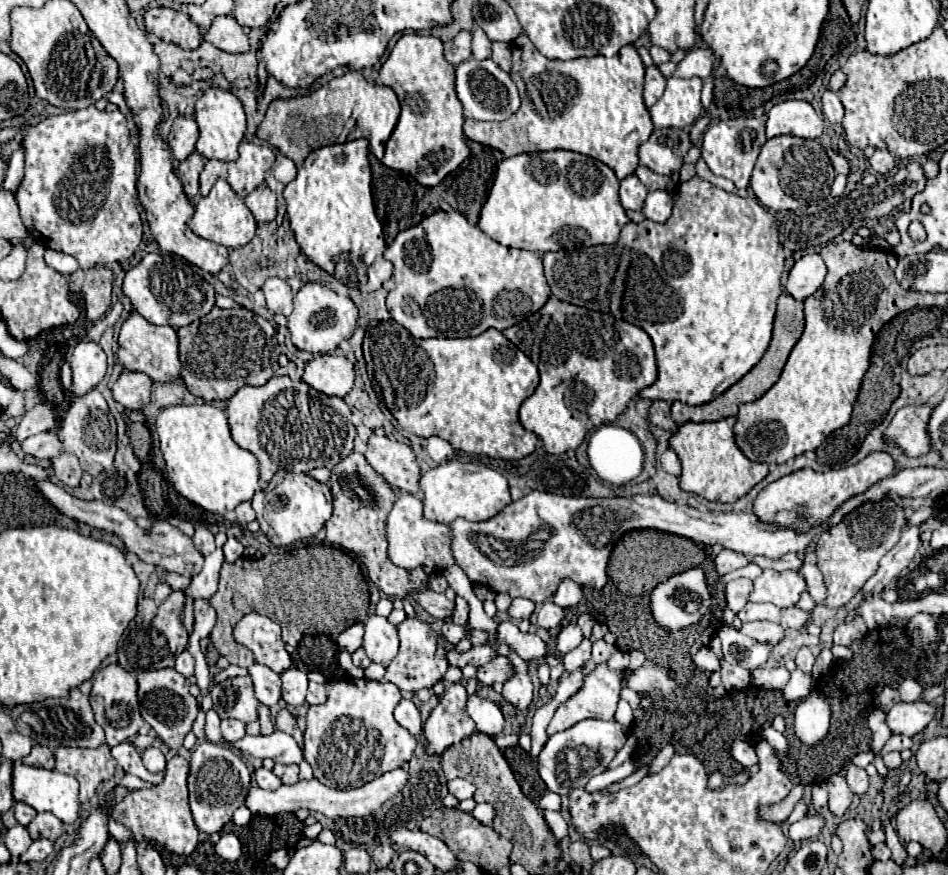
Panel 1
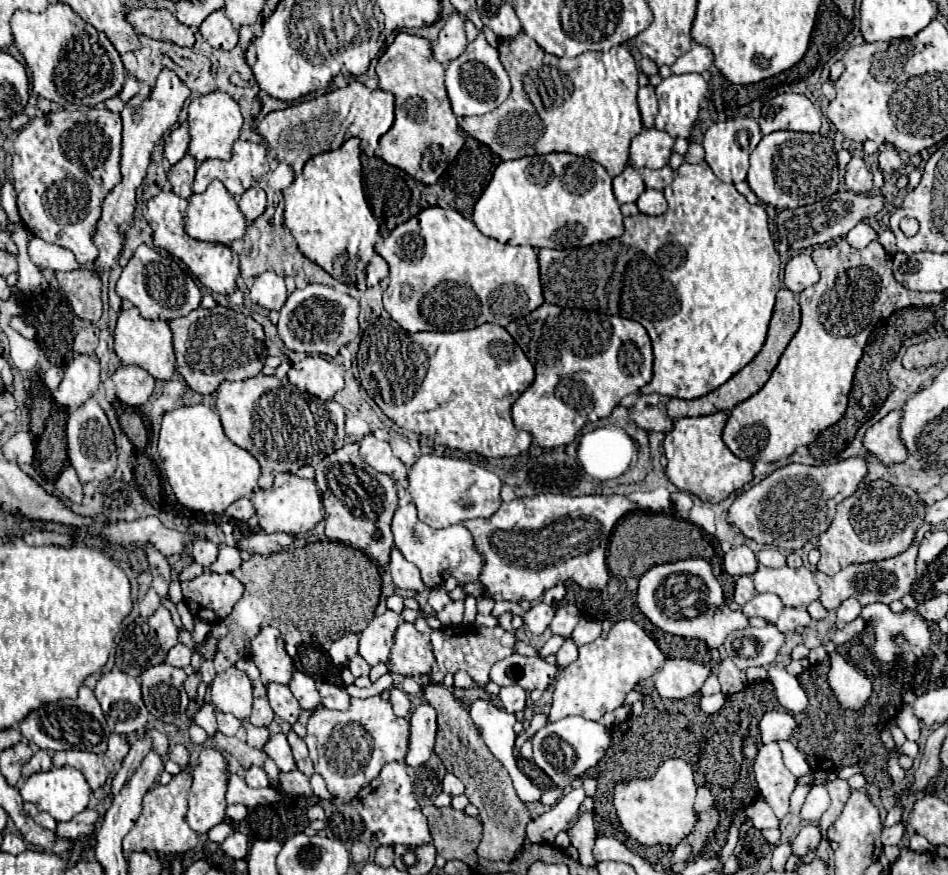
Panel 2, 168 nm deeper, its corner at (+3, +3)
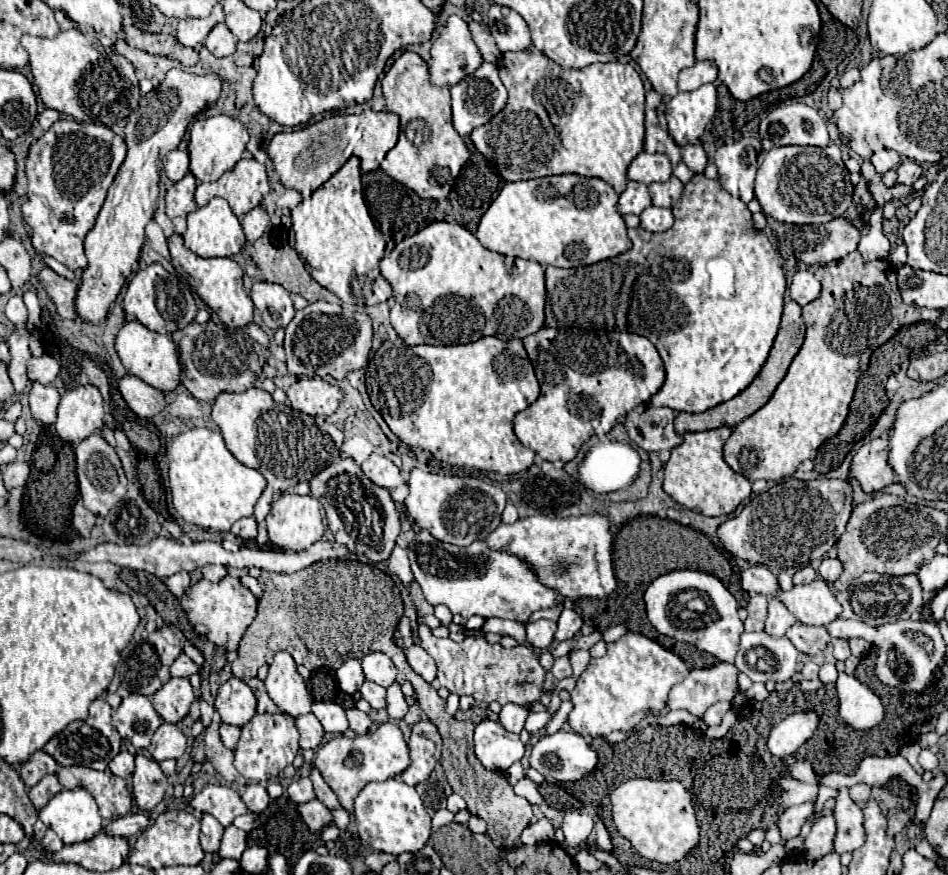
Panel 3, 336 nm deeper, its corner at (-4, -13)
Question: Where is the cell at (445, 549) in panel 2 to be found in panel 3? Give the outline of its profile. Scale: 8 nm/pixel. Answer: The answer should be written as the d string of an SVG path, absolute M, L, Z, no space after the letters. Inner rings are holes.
M420 530L408 544L408 558L424 598L432 606L446 604L452 614L460 614L464 618L478 614L484 618L496 616L526 622L532 612L546 610L556 604L556 590L542 586L522 560L506 552L490 550L480 540L460 548L440 542L430 536L430 532Z

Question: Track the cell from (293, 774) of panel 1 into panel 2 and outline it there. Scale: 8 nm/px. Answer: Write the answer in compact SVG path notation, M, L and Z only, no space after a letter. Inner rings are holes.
M299 770L287 772L287 774L279 774L279 784L287 794L295 794L295 796L303 796L303 798L313 796L309 778L303 776L303 772L299 772Z

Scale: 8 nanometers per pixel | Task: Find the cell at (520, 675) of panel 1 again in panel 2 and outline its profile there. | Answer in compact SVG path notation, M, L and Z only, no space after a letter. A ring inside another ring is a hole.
M507 686L507 688L501 688L499 698L507 712L521 712L525 708L527 692L521 686Z

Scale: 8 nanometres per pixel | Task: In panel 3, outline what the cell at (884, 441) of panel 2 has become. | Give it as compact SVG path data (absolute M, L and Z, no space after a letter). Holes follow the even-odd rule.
M880 436L866 442L852 460L850 474L860 482L862 490L872 494L894 482L894 468L888 462L890 436Z

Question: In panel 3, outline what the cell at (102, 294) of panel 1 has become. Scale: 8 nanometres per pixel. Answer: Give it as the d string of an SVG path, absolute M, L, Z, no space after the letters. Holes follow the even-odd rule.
M44 268L40 272L40 282L46 288L48 296L52 298L52 302L56 304L58 314L62 318L76 320L78 312L74 312L74 296L78 292L78 282L66 280L66 278L58 276L56 272L52 272L50 268Z

